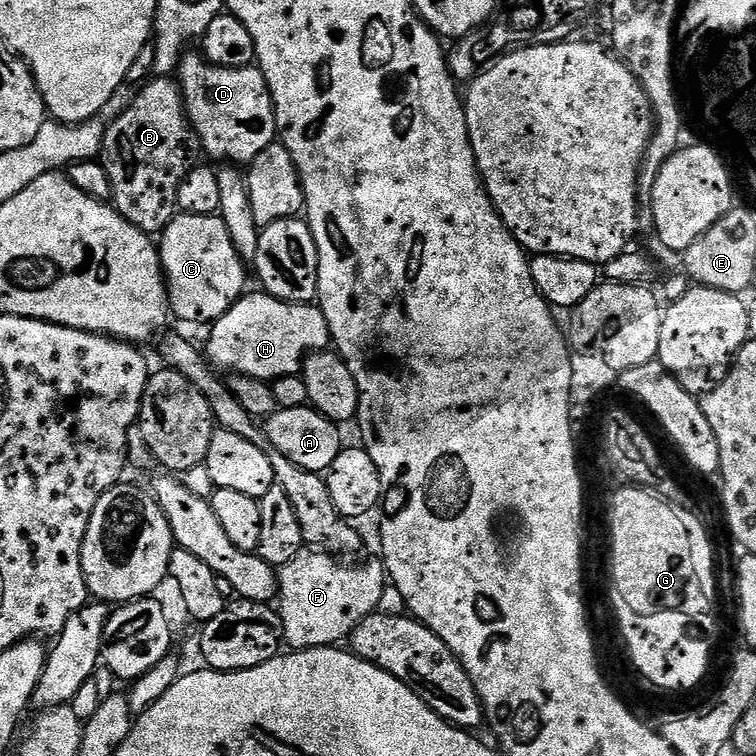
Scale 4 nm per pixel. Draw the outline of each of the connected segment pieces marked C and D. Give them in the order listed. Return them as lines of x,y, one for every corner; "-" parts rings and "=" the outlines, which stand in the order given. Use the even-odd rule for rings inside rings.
219,214
173,216
164,231
159,233
158,253
168,289
168,307
175,319
177,316
188,324
211,325
245,295
244,262
=
188,50
180,59
178,67
178,91
182,97
184,114
192,126
195,139
212,160
224,160
220,162
227,162
232,166
247,166
254,158
258,158
258,154
262,154
262,150
266,150
266,146
270,146
277,139
272,95
259,67
219,68
209,64
199,51

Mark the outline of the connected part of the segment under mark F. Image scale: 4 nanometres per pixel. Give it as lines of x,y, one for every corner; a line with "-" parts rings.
301,550
297,556
279,569
278,572
278,611
284,627
284,644
289,649
327,648
347,641
352,631
367,616
381,607
380,599
386,588
386,573
379,559
364,564
361,568
347,568
347,563
323,550

